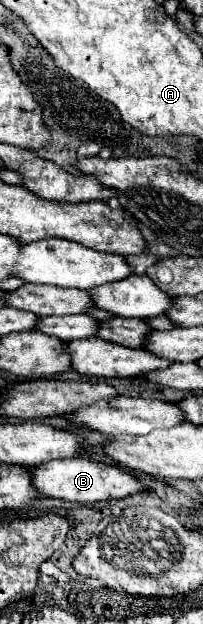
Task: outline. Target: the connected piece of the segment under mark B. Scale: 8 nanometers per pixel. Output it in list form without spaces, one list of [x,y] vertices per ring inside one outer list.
[[[68,458],[68,460],[52,460],[36,466],[28,466],[30,482],[40,496],[48,498],[62,498],[70,502],[98,502],[98,500],[116,500],[130,496],[138,490],[144,490],[138,478],[134,478],[128,470],[94,462],[88,458]]]

